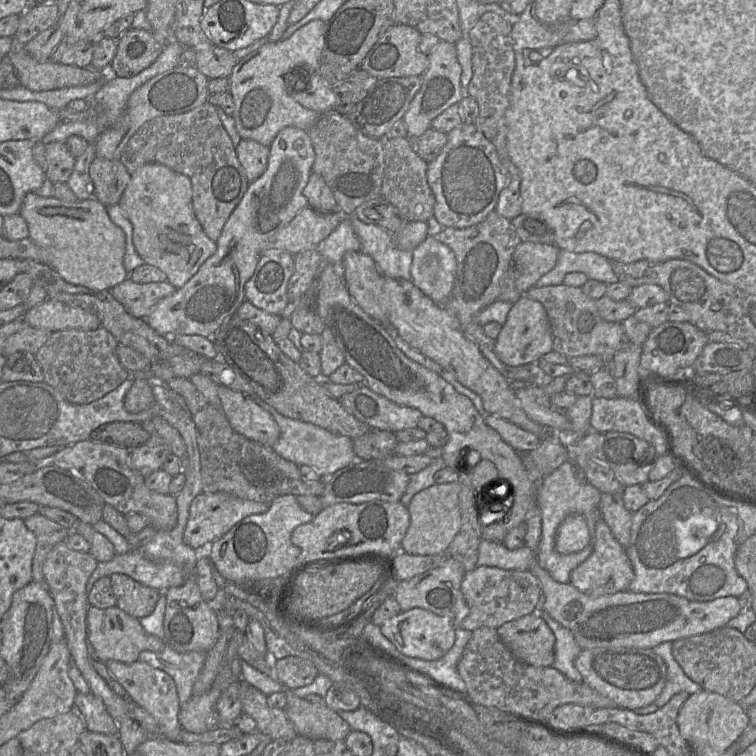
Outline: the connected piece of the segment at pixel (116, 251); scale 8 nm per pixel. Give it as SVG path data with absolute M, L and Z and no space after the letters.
M28 193L21 205L21 215L28 225L29 238L38 246L50 250L50 267L65 281L96 290L110 290L129 277L124 267L126 236L109 217L107 207L94 197L67 202L54 197Z

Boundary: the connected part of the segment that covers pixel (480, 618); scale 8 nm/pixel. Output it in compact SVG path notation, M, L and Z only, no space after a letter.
M480 566L464 573L461 591L470 611L460 626L474 631L481 627L498 629L507 622L535 613L541 585L530 570Z

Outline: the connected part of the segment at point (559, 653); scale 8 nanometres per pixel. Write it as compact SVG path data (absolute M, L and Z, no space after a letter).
M544 612L538 614L545 620L555 635L555 658L552 667L569 680L581 683L582 676L575 667L575 660L582 650L572 632Z

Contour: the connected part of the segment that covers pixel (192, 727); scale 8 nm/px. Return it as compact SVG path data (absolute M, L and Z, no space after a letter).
M215 680L210 690L199 696L191 696L180 706L178 721L182 729L192 733L203 733L219 726L216 703L221 695Z

